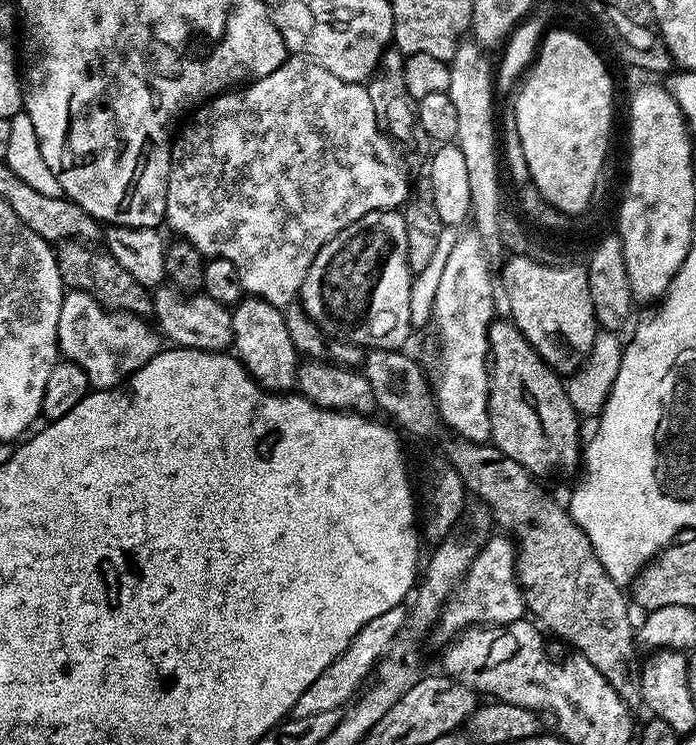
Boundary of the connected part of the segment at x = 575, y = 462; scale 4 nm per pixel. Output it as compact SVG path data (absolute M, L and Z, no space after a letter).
M493 319L488 327L488 413L490 414L490 437L503 456L520 463L528 472L572 472L582 464L582 440L580 444L581 417L577 415L570 398L567 397L565 381L526 342L526 338L516 329L511 319Z

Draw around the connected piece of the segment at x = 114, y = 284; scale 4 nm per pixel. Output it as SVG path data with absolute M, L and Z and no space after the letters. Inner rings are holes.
M66 240L55 249L58 270L65 285L77 292L90 294L109 312L135 312L137 316L147 317L152 312L152 292L143 288L125 268L118 266L118 262L108 251L103 247L96 247L100 246L89 246L83 240Z

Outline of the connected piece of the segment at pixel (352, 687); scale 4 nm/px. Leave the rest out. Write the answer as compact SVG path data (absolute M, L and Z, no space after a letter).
M403 603L386 610L386 614L378 614L378 618L370 618L370 622L366 622L366 626L362 626L362 630L354 634L350 646L346 646L346 650L342 650L340 657L330 662L330 666L326 666L326 670L322 670L322 674L318 674L318 678L310 682L310 690L303 692L298 702L294 702L290 713L291 719L310 718L310 714L343 709L361 691L360 686L368 674L370 676L380 661L387 656L388 648L405 631L404 623L408 624L409 620L409 609Z

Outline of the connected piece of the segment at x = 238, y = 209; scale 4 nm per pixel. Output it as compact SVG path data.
M289 55L284 64L274 70L274 74L266 74L266 78L251 81L239 90L229 90L211 97L207 102L201 103L191 116L192 121L181 132L179 129L172 146L172 169L168 175L166 190L167 227L172 227L179 239L189 240L206 258L226 258L226 262L234 262L234 266L238 266L238 278L242 278L245 293L270 302L278 309L287 308L299 297L302 282L306 282L306 274L318 250L322 250L322 246L326 246L330 238L334 238L346 226L358 222L358 218L366 214L399 209L409 199L408 176L396 157L397 145L385 135L377 122L374 102L370 102L367 87L364 84L346 82L338 78L338 74L330 74L326 66L322 66L317 60L309 60L307 56Z

